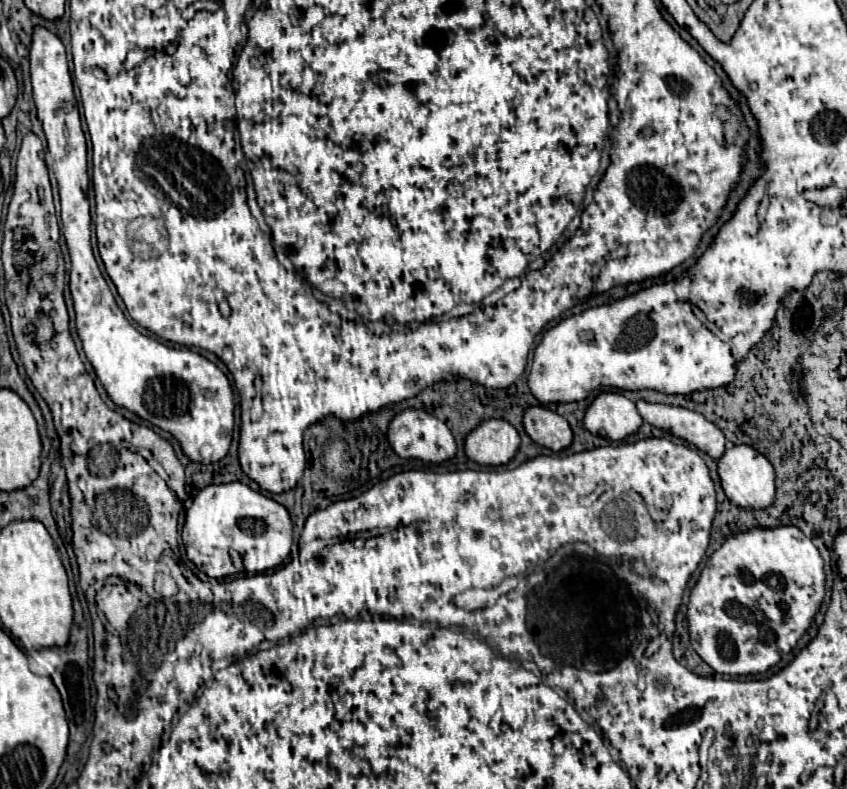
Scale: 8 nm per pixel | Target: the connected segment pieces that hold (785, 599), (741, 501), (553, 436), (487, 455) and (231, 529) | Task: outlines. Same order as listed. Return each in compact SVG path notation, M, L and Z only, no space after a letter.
M776 527L776 529L762 529L762 531L744 531L742 535L734 535L730 539L726 539L722 543L722 547L718 551L714 551L714 555L708 561L708 569L702 569L700 579L696 583L696 587L690 593L690 605L688 605L688 631L690 631L690 643L694 647L694 651L716 671L722 675L758 675L758 673L766 673L770 667L774 667L784 655L788 655L794 645L798 643L798 639L810 629L816 613L820 611L820 605L826 597L826 571L824 571L824 559L820 555L820 551L816 549L816 545L796 527Z
M730 445L726 453L718 459L718 475L722 481L722 489L732 505L744 509L766 509L776 499L774 469L770 461L750 445Z
M546 407L526 409L524 429L532 441L546 449L564 451L572 445L572 429L568 421Z
M488 419L466 437L466 455L480 465L504 465L518 447L518 431L504 419Z
M240 481L204 487L194 497L182 529L188 559L214 579L278 567L290 555L292 537L294 523L288 509Z

